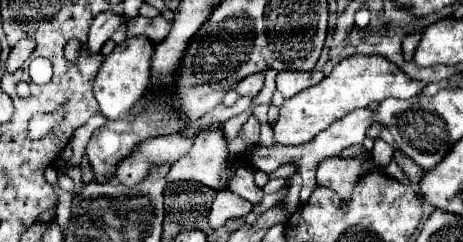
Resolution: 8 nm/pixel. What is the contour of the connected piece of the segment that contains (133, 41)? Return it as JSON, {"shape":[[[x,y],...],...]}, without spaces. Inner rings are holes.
{"shape":[[[131,36],[125,38],[121,44],[115,46],[115,50],[105,56],[101,70],[95,78],[95,98],[99,102],[99,112],[109,120],[119,120],[129,112],[129,108],[145,94],[149,76],[151,76],[151,56],[153,56],[155,44],[151,44],[145,36]]]}

